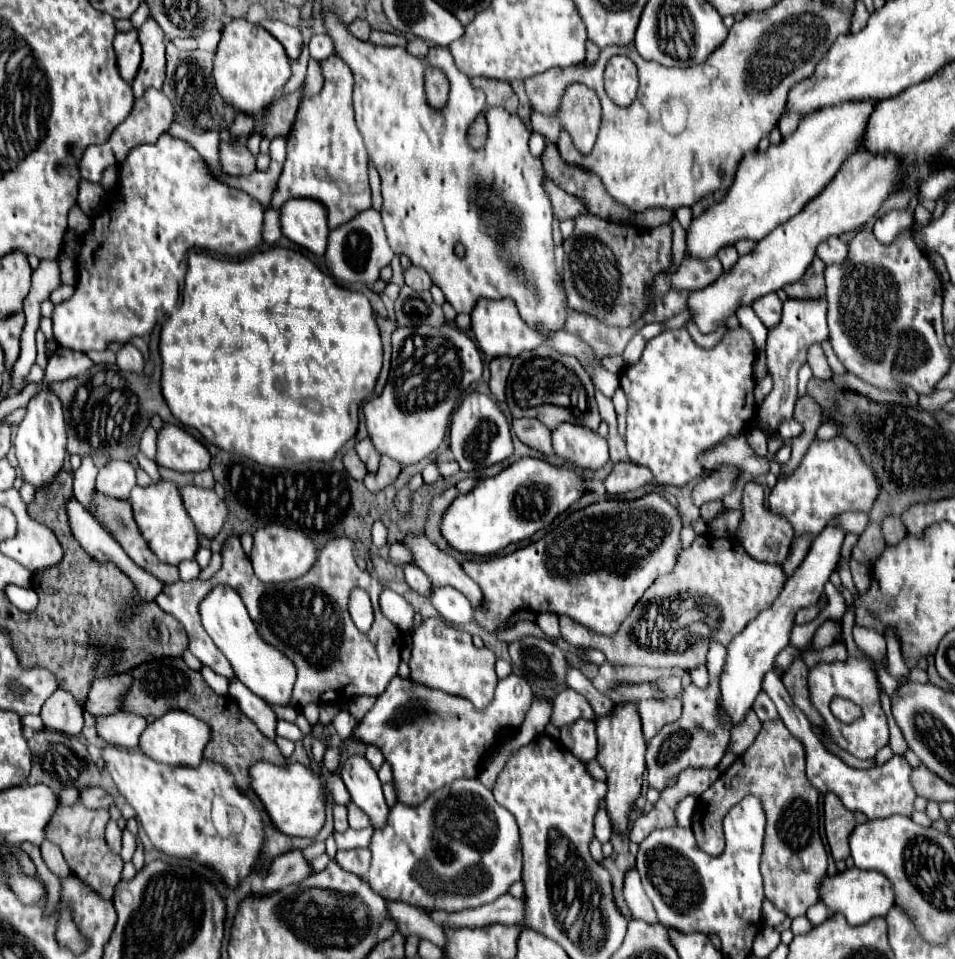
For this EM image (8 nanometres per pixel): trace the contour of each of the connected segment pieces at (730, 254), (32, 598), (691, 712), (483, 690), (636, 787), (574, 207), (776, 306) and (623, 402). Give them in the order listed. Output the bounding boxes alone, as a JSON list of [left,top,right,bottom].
[[719,245,739,271],[5,585,37,611],[647,643,731,791],[411,617,497,709],[597,705,645,835],[543,177,587,221],[751,293,781,329],[613,387,627,437]]

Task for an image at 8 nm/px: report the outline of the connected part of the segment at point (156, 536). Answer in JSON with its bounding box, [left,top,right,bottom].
[131,481,199,565]

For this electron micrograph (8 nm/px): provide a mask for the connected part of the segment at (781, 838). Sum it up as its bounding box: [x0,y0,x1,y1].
[692,721,827,917]

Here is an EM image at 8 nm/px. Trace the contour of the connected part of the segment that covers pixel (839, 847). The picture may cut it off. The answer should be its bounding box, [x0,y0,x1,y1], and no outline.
[825,795,867,861]

